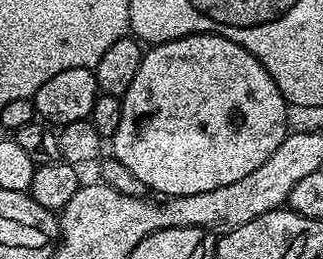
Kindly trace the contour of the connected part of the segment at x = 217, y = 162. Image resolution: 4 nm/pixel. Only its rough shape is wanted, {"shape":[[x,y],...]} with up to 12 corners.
{"shape":[[222,36],[152,45],[111,156],[165,198],[231,186],[290,109]]}

